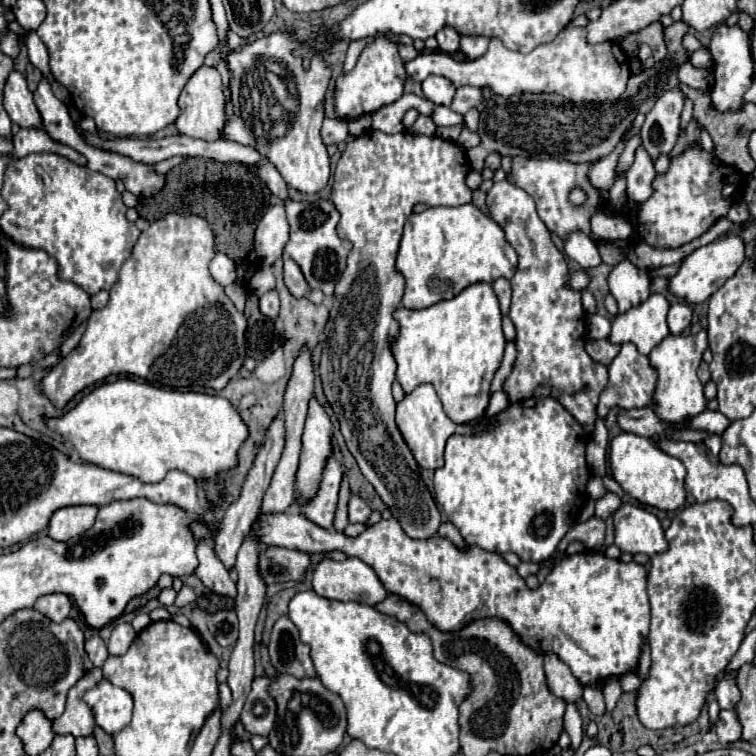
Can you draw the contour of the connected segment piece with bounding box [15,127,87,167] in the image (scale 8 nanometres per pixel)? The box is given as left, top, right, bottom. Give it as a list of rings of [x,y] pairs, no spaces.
[[[23,127],[19,129],[19,133],[15,135],[15,159],[25,157],[29,153],[50,152],[67,157],[73,163],[79,165],[87,165],[85,155],[81,155],[79,151],[62,144],[55,143],[45,131],[41,131],[39,127]]]

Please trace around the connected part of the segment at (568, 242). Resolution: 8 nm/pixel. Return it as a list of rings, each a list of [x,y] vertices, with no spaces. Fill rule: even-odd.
[[[571,233],[565,239],[565,253],[575,259],[583,269],[593,269],[601,265],[601,255],[595,241],[591,241],[591,237],[583,233]]]

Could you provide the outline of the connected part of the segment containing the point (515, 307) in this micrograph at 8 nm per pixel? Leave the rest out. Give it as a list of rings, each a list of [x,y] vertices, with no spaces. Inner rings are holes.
[[[499,181],[487,193],[487,207],[493,221],[505,231],[509,245],[519,255],[519,265],[511,279],[513,299],[509,309],[509,317],[517,329],[515,345],[519,353],[503,389],[509,393],[511,401],[531,395],[555,397],[575,415],[587,433],[593,433],[597,399],[607,387],[607,367],[595,363],[585,353],[585,311],[581,305],[581,293],[567,287],[567,275],[571,275],[571,269],[563,253],[555,247],[549,229],[539,219],[535,201],[523,189],[509,181]],[[585,385],[591,387],[589,393],[581,393]]]

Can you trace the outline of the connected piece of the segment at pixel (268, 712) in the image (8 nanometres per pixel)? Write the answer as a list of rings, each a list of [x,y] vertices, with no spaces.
[[[267,675],[253,679],[251,691],[245,699],[245,707],[241,711],[241,721],[251,735],[269,735],[275,723],[275,699],[269,693],[271,679]]]

